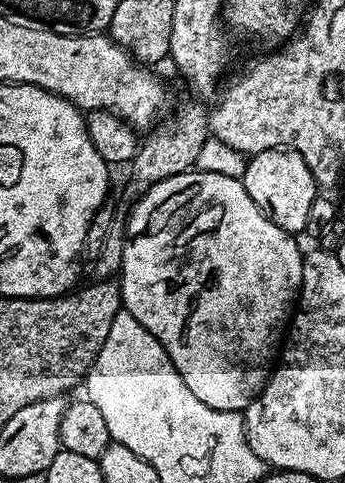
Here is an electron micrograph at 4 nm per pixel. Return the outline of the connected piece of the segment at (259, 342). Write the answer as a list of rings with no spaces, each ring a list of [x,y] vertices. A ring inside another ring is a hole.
[[[191,169],[184,174],[176,174],[164,181],[150,186],[137,199],[130,215],[125,216],[126,240],[124,241],[124,253],[122,254],[122,270],[120,272],[120,286],[122,288],[122,306],[125,314],[136,317],[156,341],[160,341],[162,348],[168,353],[169,359],[176,367],[180,377],[188,389],[204,405],[212,409],[220,409],[221,412],[245,412],[251,402],[261,394],[273,368],[278,346],[283,342],[288,331],[288,324],[292,318],[292,312],[296,307],[299,288],[302,285],[302,261],[303,248],[298,248],[298,243],[291,232],[280,229],[280,225],[274,223],[271,216],[265,215],[248,196],[248,189],[244,189],[241,179],[227,177],[224,173],[208,173]]]

